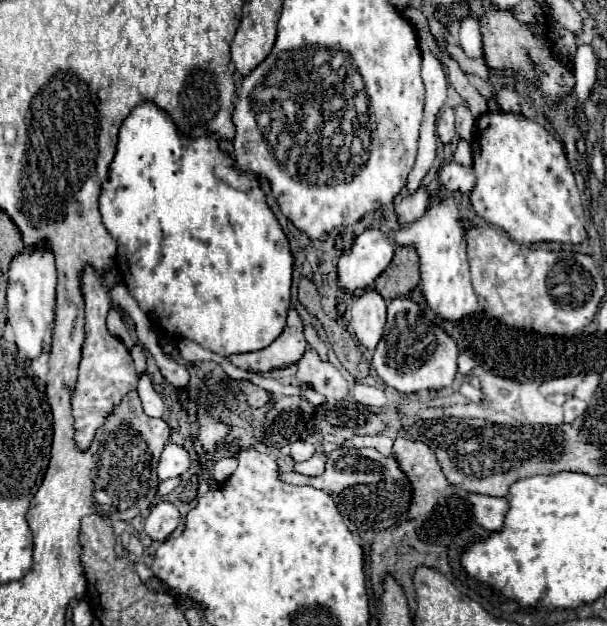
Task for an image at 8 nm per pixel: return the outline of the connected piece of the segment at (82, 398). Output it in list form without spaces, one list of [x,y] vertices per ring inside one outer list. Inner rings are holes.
[[[87,266],[81,274],[81,292],[85,300],[85,344],[79,362],[77,386],[71,396],[71,408],[75,418],[75,448],[87,450],[95,432],[103,426],[107,416],[113,414],[115,406],[121,404],[123,396],[137,390],[137,372],[129,348],[123,344],[123,340],[109,334],[105,326],[105,316],[111,310],[111,298],[109,290],[101,284],[101,278],[91,266]]]

